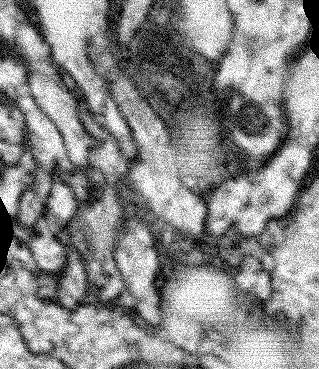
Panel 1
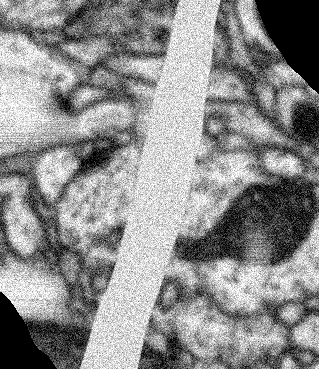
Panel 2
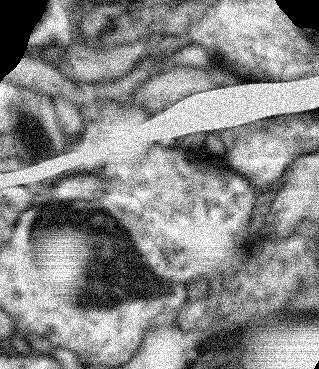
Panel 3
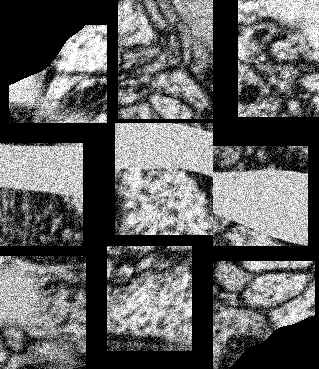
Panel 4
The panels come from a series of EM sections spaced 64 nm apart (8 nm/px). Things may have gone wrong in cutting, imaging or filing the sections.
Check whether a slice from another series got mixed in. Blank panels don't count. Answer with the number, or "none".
1

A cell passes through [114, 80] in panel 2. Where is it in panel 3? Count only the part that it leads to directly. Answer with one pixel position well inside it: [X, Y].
[171, 46]

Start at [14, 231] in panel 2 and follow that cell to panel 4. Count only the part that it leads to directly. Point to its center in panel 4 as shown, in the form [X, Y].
[274, 288]

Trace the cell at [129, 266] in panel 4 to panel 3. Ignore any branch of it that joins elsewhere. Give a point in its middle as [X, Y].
[198, 291]

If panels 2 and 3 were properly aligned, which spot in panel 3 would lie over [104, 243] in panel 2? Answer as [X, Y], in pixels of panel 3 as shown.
[192, 261]

